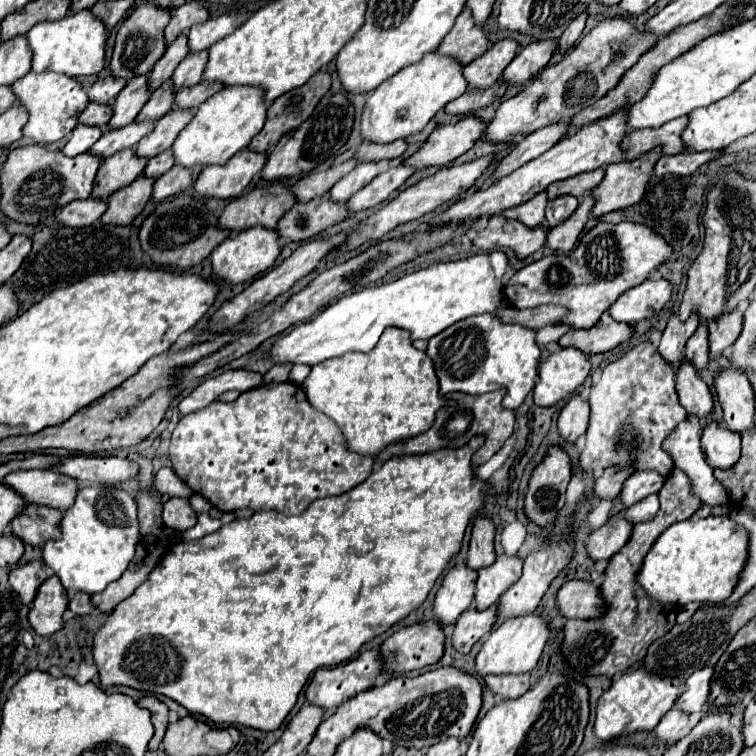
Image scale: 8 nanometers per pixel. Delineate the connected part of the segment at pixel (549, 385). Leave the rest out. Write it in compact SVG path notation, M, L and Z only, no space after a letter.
M563 348L549 354L539 364L539 382L533 390L537 406L555 406L559 400L569 398L589 376L591 364L587 354L577 348Z

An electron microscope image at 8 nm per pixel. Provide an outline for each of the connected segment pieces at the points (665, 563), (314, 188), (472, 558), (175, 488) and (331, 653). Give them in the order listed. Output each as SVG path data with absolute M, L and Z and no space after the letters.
M707 516L699 520L689 518L685 522L675 522L657 538L653 548L645 556L637 580L643 586L643 590L661 604L685 606L689 602L703 602L703 600L723 602L725 598L731 596L733 588L737 586L743 566L747 564L747 558L749 558L749 534L743 526L733 522L729 516Z
M351 158L343 164L337 164L329 170L323 170L323 172L309 172L305 176L301 176L295 186L291 186L291 190L295 192L297 196L297 202L305 202L305 200L311 200L323 192L327 192L335 182L339 182L345 174L349 174L353 168L355 168L357 160Z
M477 516L473 522L471 532L471 546L469 546L469 558L467 566L473 570L479 570L487 564L495 562L495 524L487 516Z
M161 468L155 474L155 488L159 488L159 492L163 496L181 496L181 498L189 498L195 492L175 476L175 472L171 468Z
M483 436L473 438L467 446L459 450L443 448L421 456L393 456L377 472L357 484L353 490L315 500L305 512L297 516L285 516L283 512L255 512L251 518L239 518L225 524L221 530L199 540L183 540L171 546L167 556L157 568L151 570L147 580L125 598L105 620L105 624L93 636L93 660L99 668L99 678L103 686L129 686L135 690L163 694L179 702L191 714L201 714L215 724L243 724L257 730L277 730L285 716L297 702L297 696L311 672L323 666L335 666L349 660L365 642L389 630L395 622L403 620L415 608L423 604L429 590L433 588L437 576L445 570L449 558L459 552L461 540L469 520L485 502L485 482L475 482L471 456L481 446Z

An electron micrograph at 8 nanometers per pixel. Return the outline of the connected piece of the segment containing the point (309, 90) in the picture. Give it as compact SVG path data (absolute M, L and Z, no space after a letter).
M323 68L305 86L293 88L279 96L267 110L267 122L263 130L251 140L249 150L269 152L277 140L287 132L295 130L313 112L315 104L329 92L331 74Z

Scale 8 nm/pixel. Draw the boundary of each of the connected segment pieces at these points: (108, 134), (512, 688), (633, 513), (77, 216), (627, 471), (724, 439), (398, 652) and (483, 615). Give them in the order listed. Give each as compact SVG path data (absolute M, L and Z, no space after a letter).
M131 122L123 128L115 128L115 130L105 130L103 136L91 146L91 152L109 158L115 152L123 150L123 148L133 148L143 136L147 136L151 130L155 128L155 122Z
M529 672L525 674L489 674L485 676L485 684L495 692L497 700L505 700L505 698L519 698L523 696L529 688Z
M651 494L645 498L645 500L639 500L635 502L633 506L629 506L625 510L625 516L627 520L631 520L633 524L639 524L639 522L647 522L651 520L655 514L657 514L660 508L660 502L658 494Z
M97 198L75 200L57 212L57 220L71 228L79 228L93 224L97 218L101 218L105 208L107 208L107 200L97 200Z
M611 466L595 482L595 496L601 500L615 500L623 488L623 482L631 476L631 468Z
M719 422L705 424L701 432L701 444L703 444L703 452L709 466L731 468L739 460L741 436L721 426Z
M425 620L413 626L407 626L411 630L397 630L393 636L389 636L381 644L383 660L385 660L385 670L383 672L409 672L417 668L425 668L431 664L437 664L443 656L445 650L445 634L435 620Z
M497 604L487 610L469 608L467 612L463 612L463 616L459 616L453 632L453 646L457 652L469 654L473 644L497 624L499 612L495 608Z

